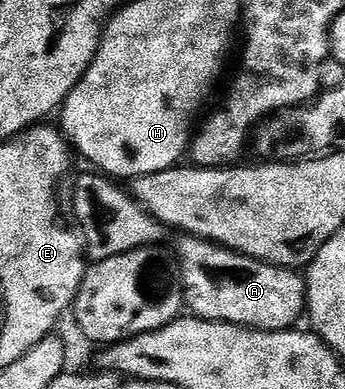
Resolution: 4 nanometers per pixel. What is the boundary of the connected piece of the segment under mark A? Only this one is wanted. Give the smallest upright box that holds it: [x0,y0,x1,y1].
[173,234,307,332]

